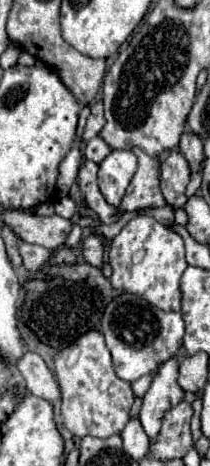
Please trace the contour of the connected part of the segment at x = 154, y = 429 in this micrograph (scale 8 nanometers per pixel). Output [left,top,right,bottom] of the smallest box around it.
[141,355,183,441]

